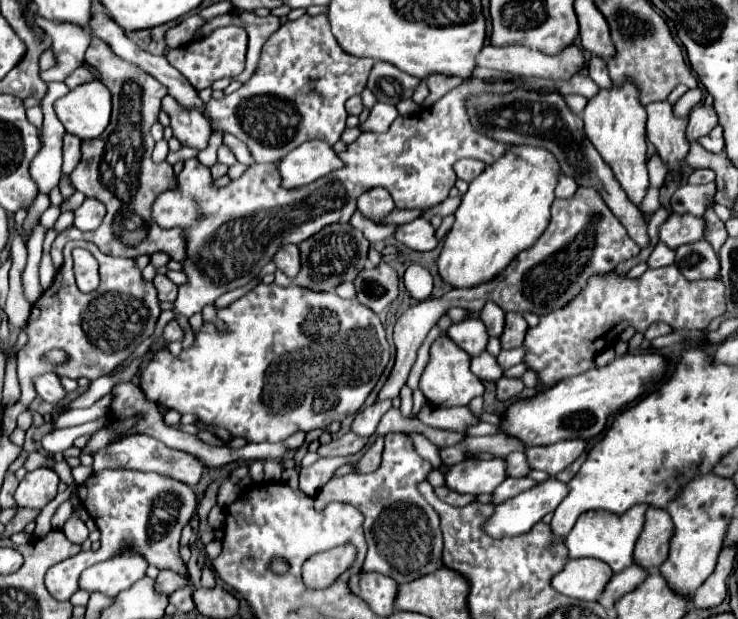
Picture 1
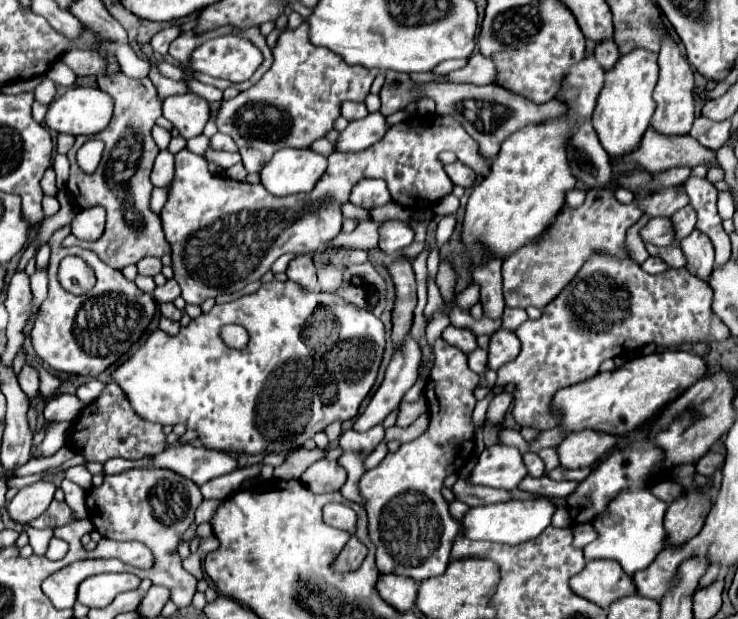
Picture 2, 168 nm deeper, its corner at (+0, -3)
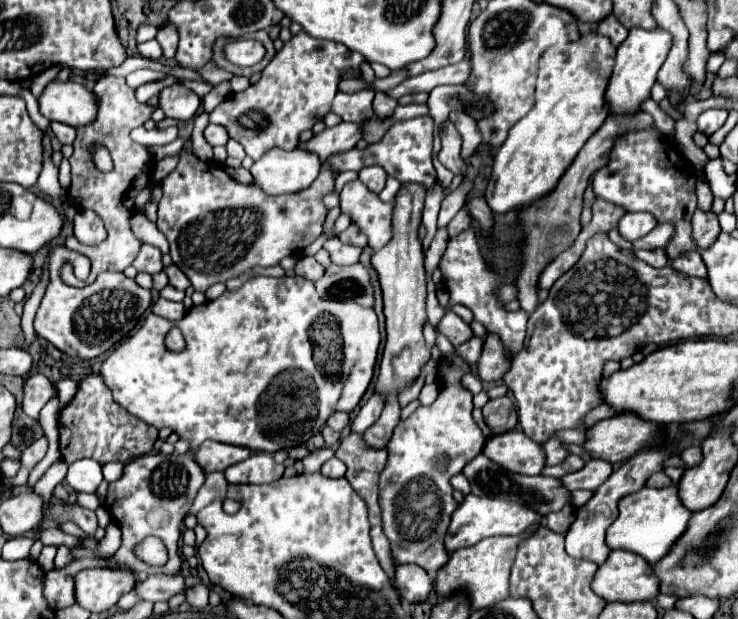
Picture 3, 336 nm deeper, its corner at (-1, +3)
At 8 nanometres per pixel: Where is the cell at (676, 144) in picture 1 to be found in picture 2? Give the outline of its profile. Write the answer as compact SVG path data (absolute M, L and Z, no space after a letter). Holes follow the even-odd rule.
M665 38L659 52L659 80L653 92L653 100L657 102L657 110L651 118L651 128L663 136L685 136L691 132L695 114L693 114L693 70L687 58L681 56L677 42Z

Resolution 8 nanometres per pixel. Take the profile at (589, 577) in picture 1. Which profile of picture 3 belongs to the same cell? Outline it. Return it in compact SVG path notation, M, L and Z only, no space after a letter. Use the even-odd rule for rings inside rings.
M612 550L604 566L598 568L592 590L608 602L644 602L658 596L658 578L652 570L652 564L648 564L642 556L628 550Z

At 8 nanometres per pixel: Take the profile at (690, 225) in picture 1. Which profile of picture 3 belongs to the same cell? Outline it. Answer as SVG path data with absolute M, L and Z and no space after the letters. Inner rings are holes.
M646 212L642 214L624 214L620 224L618 224L618 232L622 238L634 242L640 236L646 236L658 222L654 220L654 216L648 216Z

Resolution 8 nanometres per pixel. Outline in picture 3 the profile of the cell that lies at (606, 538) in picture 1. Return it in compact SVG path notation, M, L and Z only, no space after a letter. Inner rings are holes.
M674 484L666 488L644 486L642 490L622 498L618 510L620 510L618 518L606 530L606 544L610 548L620 548L620 550L640 554L650 564L660 562L660 558L664 558L670 552L674 542L688 528L688 520L692 518L692 512L682 504L678 496L678 488Z

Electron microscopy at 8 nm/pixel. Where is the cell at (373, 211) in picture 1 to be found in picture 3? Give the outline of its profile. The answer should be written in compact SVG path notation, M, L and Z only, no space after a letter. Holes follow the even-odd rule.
M368 166L360 170L360 180L372 190L372 192L382 192L386 184L386 172L380 166Z

